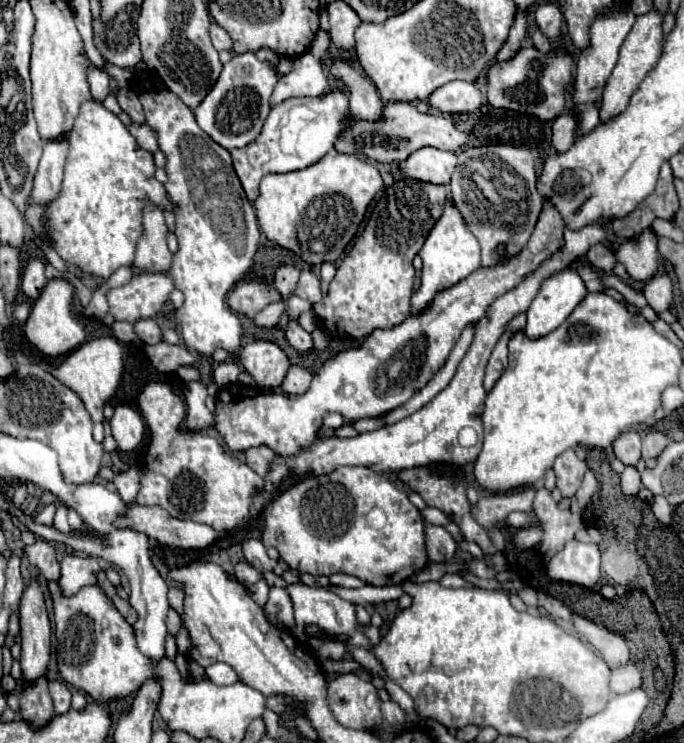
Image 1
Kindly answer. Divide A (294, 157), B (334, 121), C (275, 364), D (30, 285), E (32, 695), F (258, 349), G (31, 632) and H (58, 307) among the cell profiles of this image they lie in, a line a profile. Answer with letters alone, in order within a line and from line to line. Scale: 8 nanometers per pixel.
A B
C F
D
E
G
H

